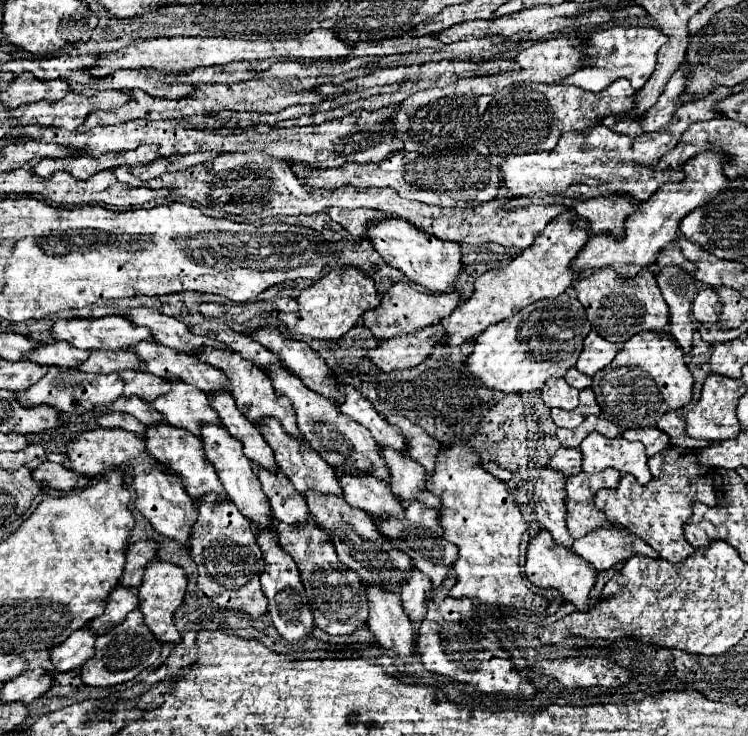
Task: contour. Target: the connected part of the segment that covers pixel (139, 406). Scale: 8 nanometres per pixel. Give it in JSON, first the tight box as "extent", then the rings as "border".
{"extent":[107,395,165,425],"border":[[[121,395],[119,401],[113,401],[111,405],[107,405],[107,411],[123,411],[133,415],[135,419],[139,419],[143,425],[155,425],[155,423],[165,423],[165,417],[161,417],[161,413],[153,411],[143,399],[139,397],[125,397]]]}

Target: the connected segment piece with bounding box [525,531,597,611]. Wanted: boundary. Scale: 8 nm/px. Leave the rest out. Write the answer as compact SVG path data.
M539 531L529 543L527 561L525 561L525 575L539 589L551 589L551 587L557 589L563 595L563 599L567 603L573 603L579 611L585 609L585 603L589 599L589 591L593 589L593 585L597 581L595 569L585 559L577 557L571 549L555 545L551 533L547 533L547 531Z

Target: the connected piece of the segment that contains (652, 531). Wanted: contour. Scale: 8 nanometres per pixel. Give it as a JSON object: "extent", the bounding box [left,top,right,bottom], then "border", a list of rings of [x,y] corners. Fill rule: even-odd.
{"extent":[595,445,717,563],"border":[[[667,445],[659,455],[649,457],[649,469],[652,479],[645,487],[633,481],[631,475],[625,475],[619,481],[619,489],[597,493],[595,507],[603,511],[605,517],[619,529],[629,529],[635,537],[641,537],[647,545],[659,551],[663,559],[679,563],[695,553],[695,549],[685,541],[683,535],[683,527],[693,515],[691,499],[693,503],[698,501],[710,507],[717,505],[713,482],[714,468],[699,465],[691,449],[679,449],[677,445]]]}

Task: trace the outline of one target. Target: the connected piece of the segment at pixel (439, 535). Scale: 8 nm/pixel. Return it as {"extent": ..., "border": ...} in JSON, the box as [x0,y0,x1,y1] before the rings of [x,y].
{"extent":[379,501,457,587],"border":[[[405,501],[403,503],[405,515],[403,517],[385,517],[379,519],[379,531],[389,539],[389,543],[393,545],[393,549],[403,551],[409,555],[409,559],[413,561],[413,567],[417,567],[419,571],[423,571],[433,587],[441,585],[441,581],[445,579],[445,575],[451,571],[451,565],[457,557],[457,549],[453,543],[449,543],[443,537],[443,529],[439,525],[439,513],[437,509],[431,509],[419,501]]]}

